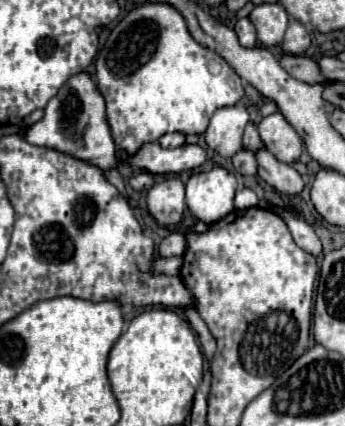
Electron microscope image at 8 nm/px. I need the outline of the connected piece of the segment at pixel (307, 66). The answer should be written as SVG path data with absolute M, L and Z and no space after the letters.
M284 54L280 58L280 66L288 70L296 80L316 84L316 82L326 82L326 78L320 78L320 72L316 70L316 62L308 56L294 56L294 54Z

